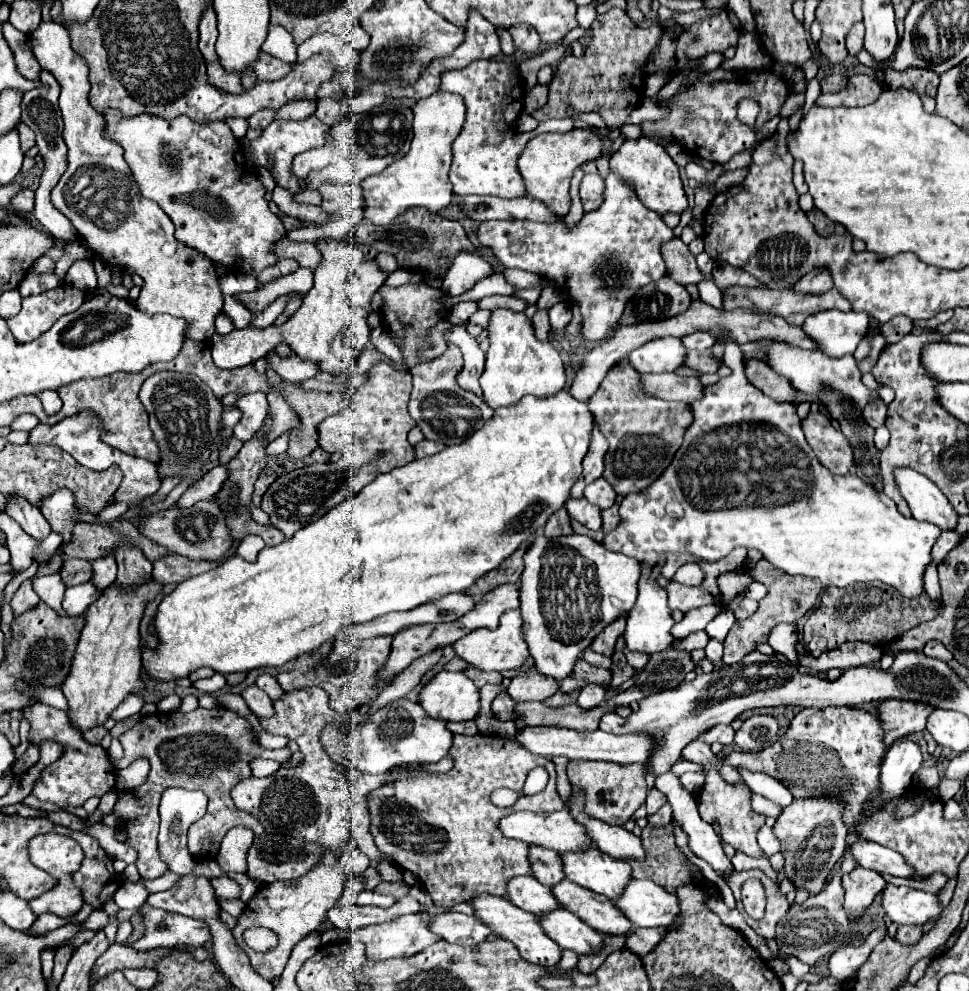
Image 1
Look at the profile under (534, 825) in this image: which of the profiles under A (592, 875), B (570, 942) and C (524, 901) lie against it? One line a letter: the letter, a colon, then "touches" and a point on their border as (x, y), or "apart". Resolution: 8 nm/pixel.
A: touches (576, 849)
B: apart
C: apart

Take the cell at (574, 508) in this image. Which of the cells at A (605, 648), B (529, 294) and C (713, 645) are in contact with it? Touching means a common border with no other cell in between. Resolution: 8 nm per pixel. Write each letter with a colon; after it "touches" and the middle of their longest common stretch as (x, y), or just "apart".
A: apart
B: apart
C: apart

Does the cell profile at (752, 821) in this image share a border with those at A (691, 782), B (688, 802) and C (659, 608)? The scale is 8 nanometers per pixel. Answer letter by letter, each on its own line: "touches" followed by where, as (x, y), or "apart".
A: touches (704, 783)
B: touches (699, 812)
C: apart

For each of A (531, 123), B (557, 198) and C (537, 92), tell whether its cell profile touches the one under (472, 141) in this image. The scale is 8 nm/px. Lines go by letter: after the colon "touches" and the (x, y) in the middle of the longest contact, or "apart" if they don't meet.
A: touches (524, 131)
B: touches (524, 147)
C: touches (522, 101)

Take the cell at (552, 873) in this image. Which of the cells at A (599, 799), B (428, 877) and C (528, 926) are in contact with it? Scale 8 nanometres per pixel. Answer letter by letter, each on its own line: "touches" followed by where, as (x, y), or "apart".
A: apart
B: touches (528, 860)
C: apart

